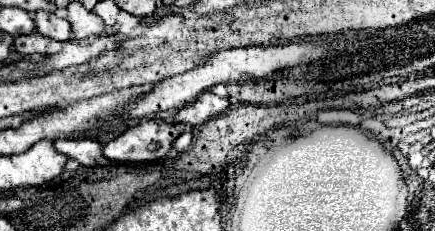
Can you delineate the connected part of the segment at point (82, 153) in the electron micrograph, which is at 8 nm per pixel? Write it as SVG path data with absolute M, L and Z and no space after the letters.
M58 139L54 141L56 149L72 159L78 159L80 165L110 165L102 153L102 145L96 139Z

